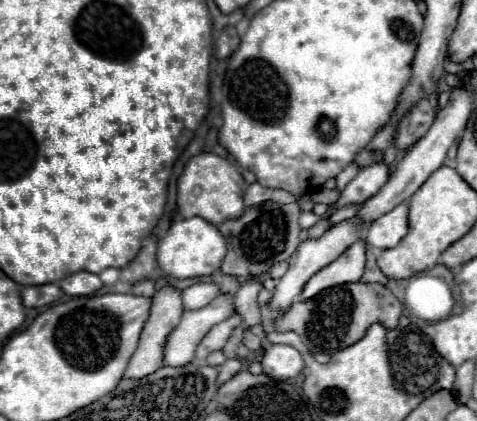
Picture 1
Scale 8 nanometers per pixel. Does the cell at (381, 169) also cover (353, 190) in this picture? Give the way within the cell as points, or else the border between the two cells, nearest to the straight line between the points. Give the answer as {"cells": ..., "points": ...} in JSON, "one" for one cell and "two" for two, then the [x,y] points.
{"cells":"one","points":[[356,182]]}

